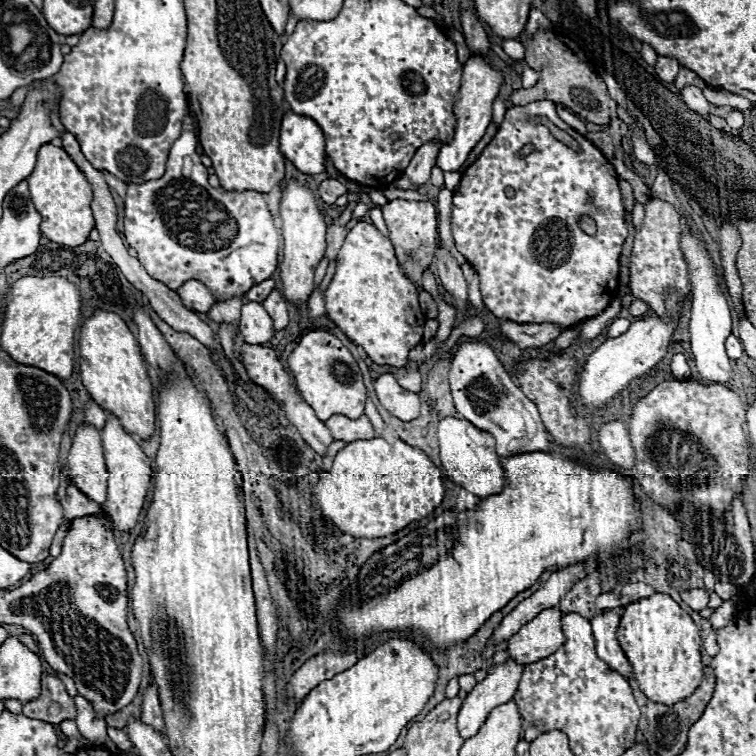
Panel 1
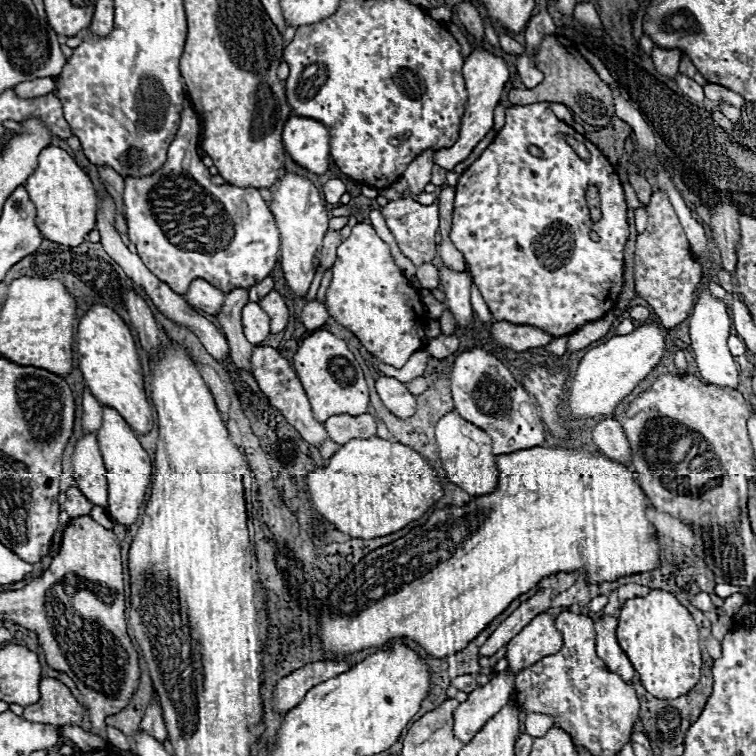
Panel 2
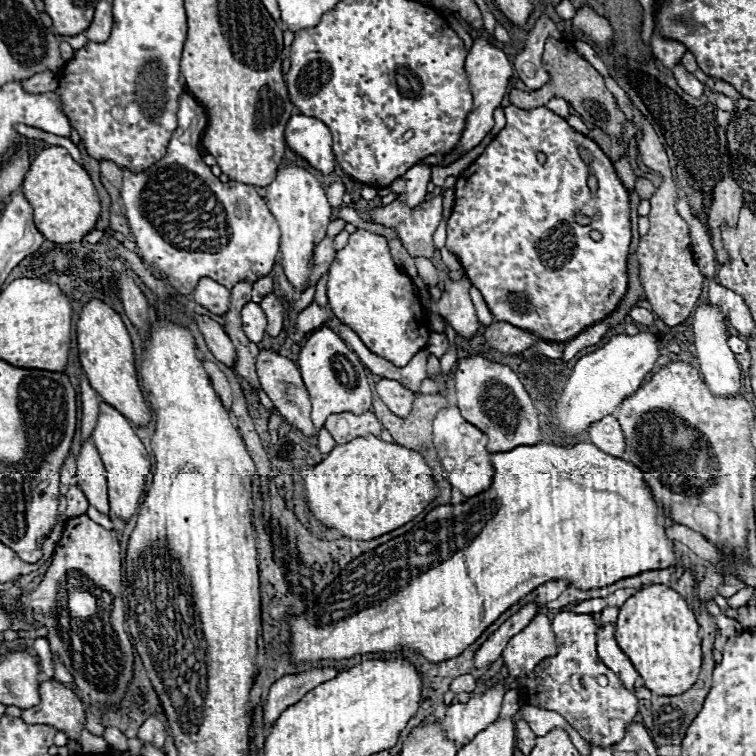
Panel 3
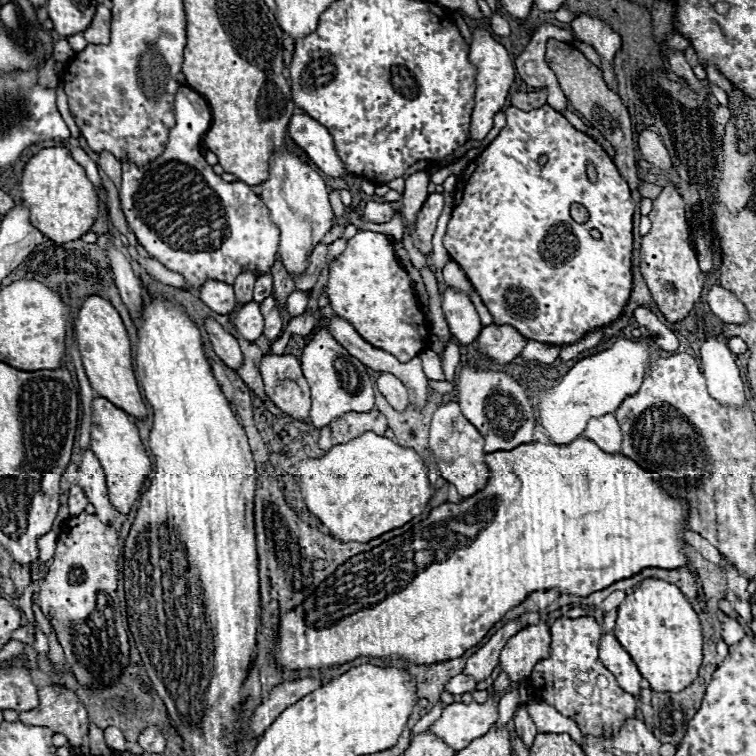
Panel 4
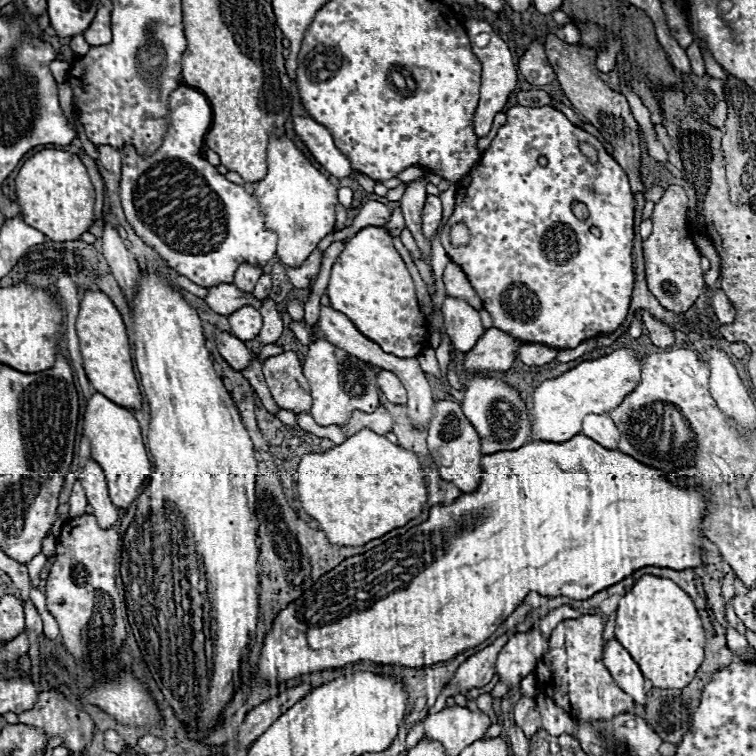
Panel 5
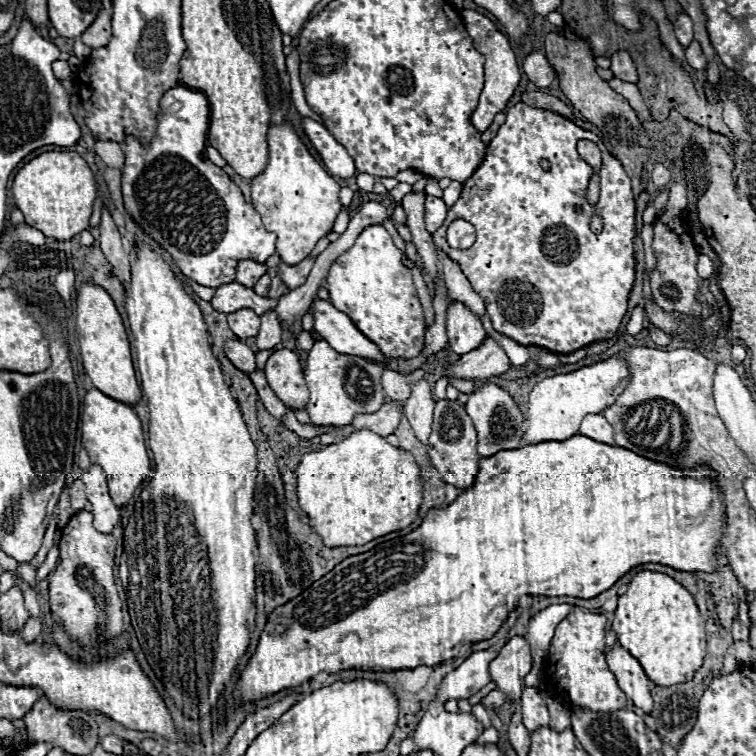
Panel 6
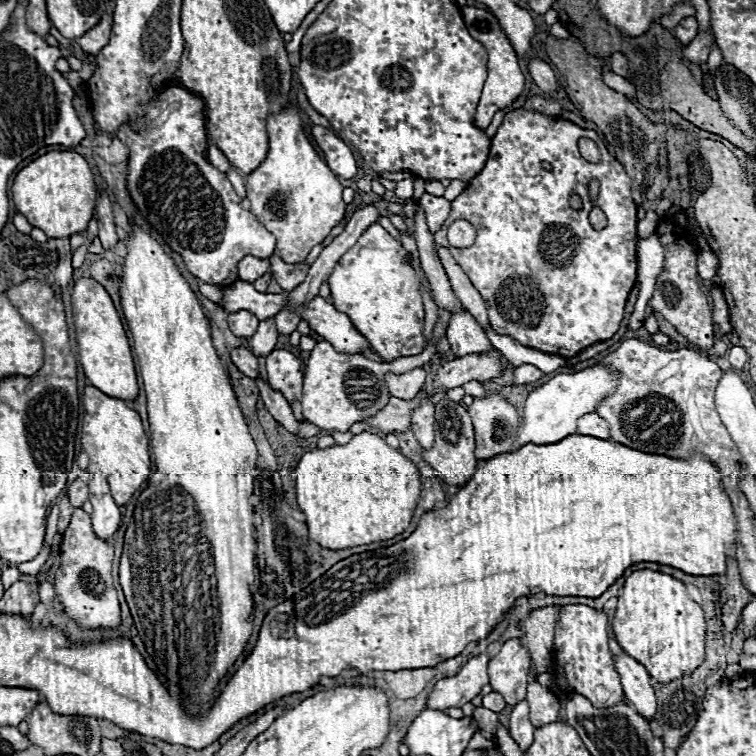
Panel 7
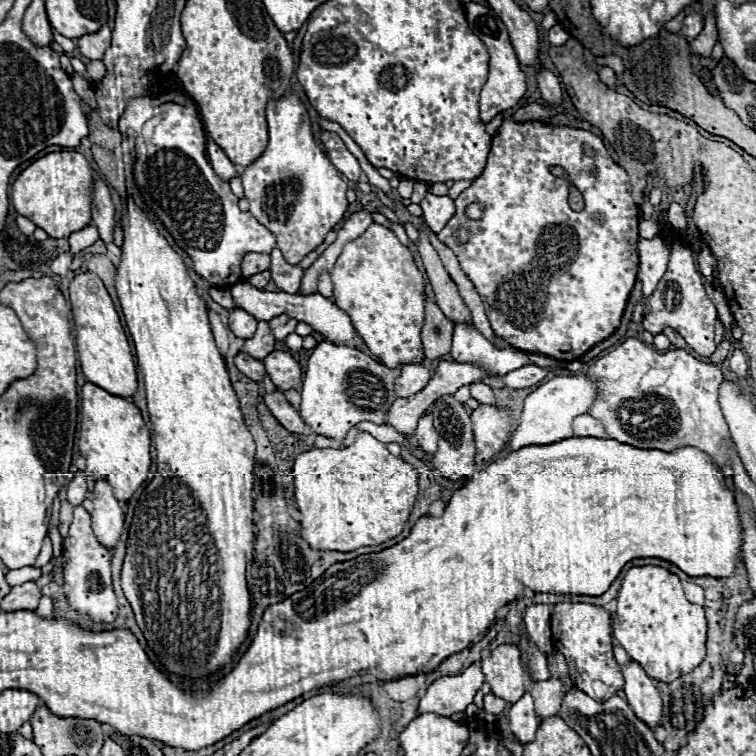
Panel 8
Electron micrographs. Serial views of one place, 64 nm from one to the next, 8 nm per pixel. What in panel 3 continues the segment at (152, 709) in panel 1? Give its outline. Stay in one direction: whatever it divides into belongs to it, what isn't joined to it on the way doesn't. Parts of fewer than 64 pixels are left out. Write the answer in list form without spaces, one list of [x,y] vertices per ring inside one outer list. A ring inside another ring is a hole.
[[[158,716],[148,718],[138,730],[138,740],[142,744],[152,744],[156,748],[162,748],[164,746],[164,738],[166,738],[164,724],[162,724],[162,720]]]

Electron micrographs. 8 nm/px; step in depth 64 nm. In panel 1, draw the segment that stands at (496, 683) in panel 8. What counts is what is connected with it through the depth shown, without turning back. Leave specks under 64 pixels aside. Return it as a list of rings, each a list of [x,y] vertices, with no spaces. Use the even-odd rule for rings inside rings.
[[[548,608],[524,624],[518,634],[508,640],[510,658],[518,664],[532,664],[562,648],[566,638],[560,630],[560,618],[560,610]]]

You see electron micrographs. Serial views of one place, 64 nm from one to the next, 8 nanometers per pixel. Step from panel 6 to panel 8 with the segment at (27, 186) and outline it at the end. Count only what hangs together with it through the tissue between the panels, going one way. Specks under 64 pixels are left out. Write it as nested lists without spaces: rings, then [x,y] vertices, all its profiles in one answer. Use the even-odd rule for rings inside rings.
[[[50,152],[36,162],[32,162],[12,184],[12,204],[20,216],[32,220],[38,228],[46,230],[48,236],[54,238],[68,238],[72,232],[78,232],[90,224],[90,202],[92,202],[92,170],[86,158],[78,152]]]

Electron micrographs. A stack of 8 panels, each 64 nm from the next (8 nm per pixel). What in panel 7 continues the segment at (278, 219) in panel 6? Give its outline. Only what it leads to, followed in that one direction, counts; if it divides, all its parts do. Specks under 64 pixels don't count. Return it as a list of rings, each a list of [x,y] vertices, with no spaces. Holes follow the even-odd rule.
[[[286,106],[278,114],[268,114],[268,138],[270,138],[270,150],[264,158],[264,162],[254,168],[246,176],[246,194],[252,202],[252,214],[276,236],[276,252],[282,256],[286,264],[300,264],[306,260],[308,252],[320,244],[330,230],[344,218],[346,202],[342,200],[344,186],[338,182],[336,174],[328,168],[328,164],[318,156],[314,150],[306,128],[302,120],[302,112],[298,106]]]

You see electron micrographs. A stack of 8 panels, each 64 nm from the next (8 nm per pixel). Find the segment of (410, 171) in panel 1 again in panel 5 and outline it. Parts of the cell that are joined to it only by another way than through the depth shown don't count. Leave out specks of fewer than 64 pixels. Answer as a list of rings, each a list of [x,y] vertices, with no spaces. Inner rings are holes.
[[[420,178],[420,180],[414,180],[408,184],[402,200],[400,200],[400,208],[402,208],[402,214],[406,218],[406,228],[412,232],[420,252],[422,252],[422,258],[426,262],[430,262],[432,258],[432,246],[430,246],[430,240],[422,234],[422,208],[424,208],[424,202],[426,202],[426,182]]]

